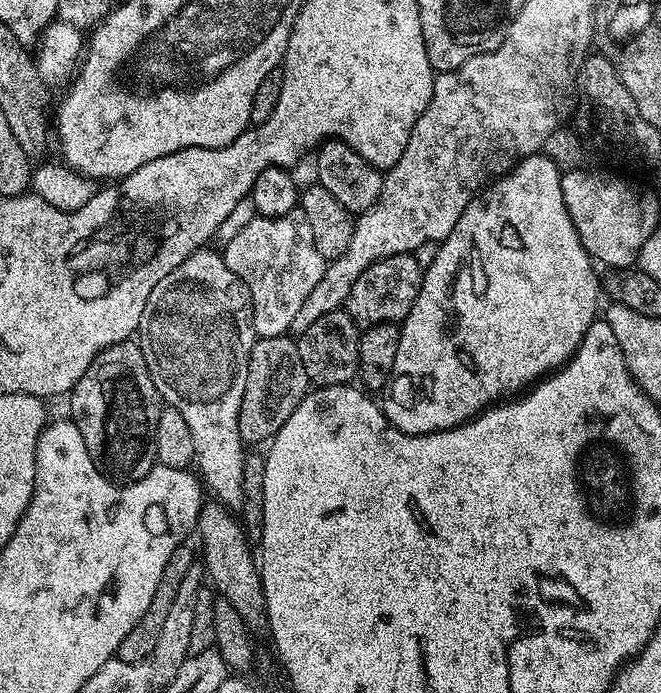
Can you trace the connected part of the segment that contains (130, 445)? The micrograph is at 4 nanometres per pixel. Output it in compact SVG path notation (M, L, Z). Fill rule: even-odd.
M126 339L120 344L102 350L94 358L94 362L90 362L86 374L78 378L70 393L70 399L72 399L70 419L76 423L78 430L82 430L86 450L101 474L113 482L131 482L141 480L154 467L154 441L162 401L148 373L139 343Z

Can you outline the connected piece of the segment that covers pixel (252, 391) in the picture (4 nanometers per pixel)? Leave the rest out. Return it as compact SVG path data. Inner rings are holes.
M288 334L259 337L250 350L246 394L242 394L242 406L238 414L238 430L245 445L263 445L271 441L309 391L310 383L302 359L299 358L297 341Z

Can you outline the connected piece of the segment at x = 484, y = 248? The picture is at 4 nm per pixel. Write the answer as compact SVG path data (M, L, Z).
M542 154L527 156L512 171L499 180L491 181L479 196L473 196L466 210L462 210L462 218L454 222L454 230L450 230L446 239L439 241L435 258L424 268L422 290L418 290L418 298L414 298L410 314L406 314L400 324L400 341L398 354L394 354L393 377L386 389L388 397L382 400L385 418L398 430L411 436L421 436L456 428L473 420L493 404L523 393L544 377L559 372L578 350L588 327L598 319L596 299L601 299L602 296L602 280L598 272L596 276L594 261L582 246L578 230L574 230L574 222L570 222L566 202L562 202L561 175L560 169Z

